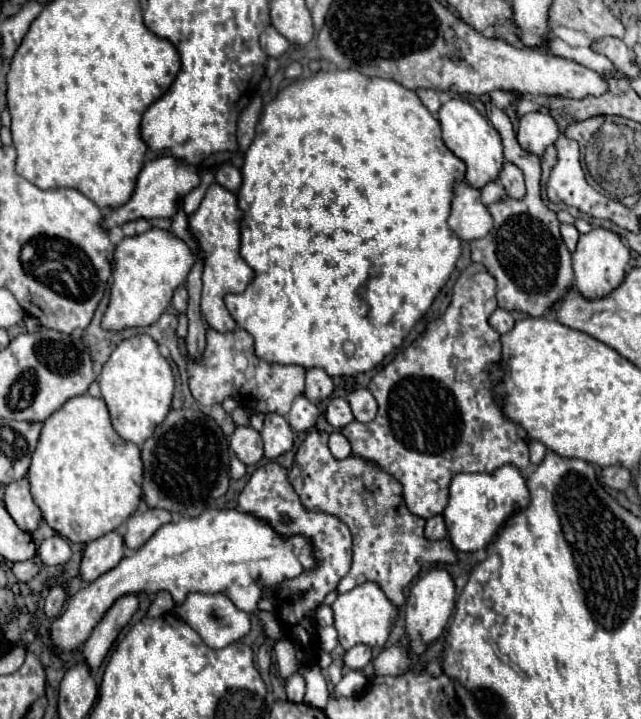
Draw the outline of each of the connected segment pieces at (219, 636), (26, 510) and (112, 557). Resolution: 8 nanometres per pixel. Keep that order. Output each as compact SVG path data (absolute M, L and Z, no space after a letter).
M189 593L185 603L175 607L175 613L185 621L189 623L199 635L201 639L211 647L211 649L223 649L235 641L239 641L241 637L245 637L251 629L251 621L249 621L249 615L241 609L237 609L231 599L227 599L225 595L221 593L215 593L215 595L207 595L207 593Z
M19 479L19 481L9 483L5 487L3 503L5 503L7 513L17 523L17 527L27 531L27 533L33 533L39 527L39 523L43 521L41 509L31 499L31 491L29 491L29 481L27 479Z
M109 531L87 543L81 561L81 577L95 581L99 575L113 569L125 557L125 541L119 531Z

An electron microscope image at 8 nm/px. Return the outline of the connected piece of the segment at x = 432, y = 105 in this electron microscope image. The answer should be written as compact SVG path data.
M419 89L417 95L419 95L419 99L423 101L423 105L431 111L431 115L437 115L437 113L439 113L441 101L439 101L437 91L433 91L433 89Z

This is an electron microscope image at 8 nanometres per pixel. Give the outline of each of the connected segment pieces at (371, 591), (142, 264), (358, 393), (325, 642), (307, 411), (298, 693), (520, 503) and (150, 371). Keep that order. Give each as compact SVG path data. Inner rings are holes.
M363 583L353 591L341 593L331 607L335 613L335 629L339 631L339 645L345 651L349 651L359 643L371 647L383 647L397 621L397 607L389 601L389 597L377 583Z
M153 227L141 235L125 237L115 247L111 299L101 327L107 331L121 331L127 327L149 327L157 323L171 303L173 291L185 283L193 261L195 257L191 255L191 249L169 231Z
M365 387L355 389L353 393L349 393L347 401L349 401L351 411L353 411L357 421L367 423L367 421L373 421L377 417L377 401L369 389L365 389Z
M321 627L317 631L319 651L333 651L337 647L337 631L333 627Z
M299 395L293 405L291 405L291 411L287 413L287 421L291 425L293 431L307 431L311 427L315 427L315 421L319 417L319 411L313 403L309 403L309 399L305 395Z
M297 671L297 673L289 675L285 681L287 681L285 683L287 699L289 701L303 701L303 697L305 697L305 679L303 679L303 675Z
M503 465L493 473L457 473L449 487L449 503L443 511L447 535L457 551L479 551L495 541L501 525L529 505L529 487L515 465Z
M133 335L121 341L103 365L99 387L109 409L113 429L125 441L143 445L171 409L175 379L167 359L157 351L157 343L149 335Z

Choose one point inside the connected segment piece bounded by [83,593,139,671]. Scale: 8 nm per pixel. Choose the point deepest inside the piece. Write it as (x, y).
(96, 647)

